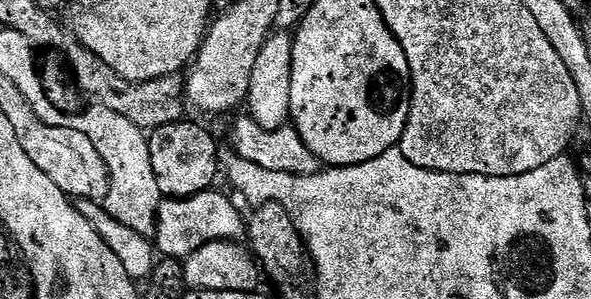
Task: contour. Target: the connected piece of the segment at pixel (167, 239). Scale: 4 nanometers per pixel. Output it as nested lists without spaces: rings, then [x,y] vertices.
[[[218,190],[200,192],[194,196],[162,199],[157,208],[157,230],[155,248],[162,257],[184,261],[199,246],[207,246],[207,242],[228,240],[241,242],[247,236],[247,220],[241,212]]]

